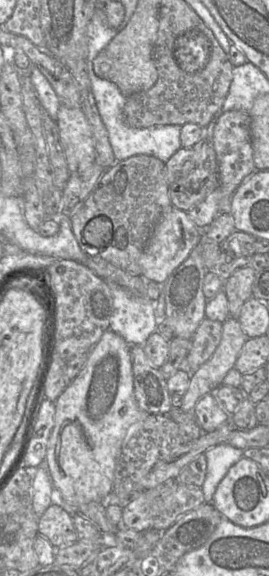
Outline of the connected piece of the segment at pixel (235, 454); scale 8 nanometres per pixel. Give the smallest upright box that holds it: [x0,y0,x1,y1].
[201,443,243,503]

